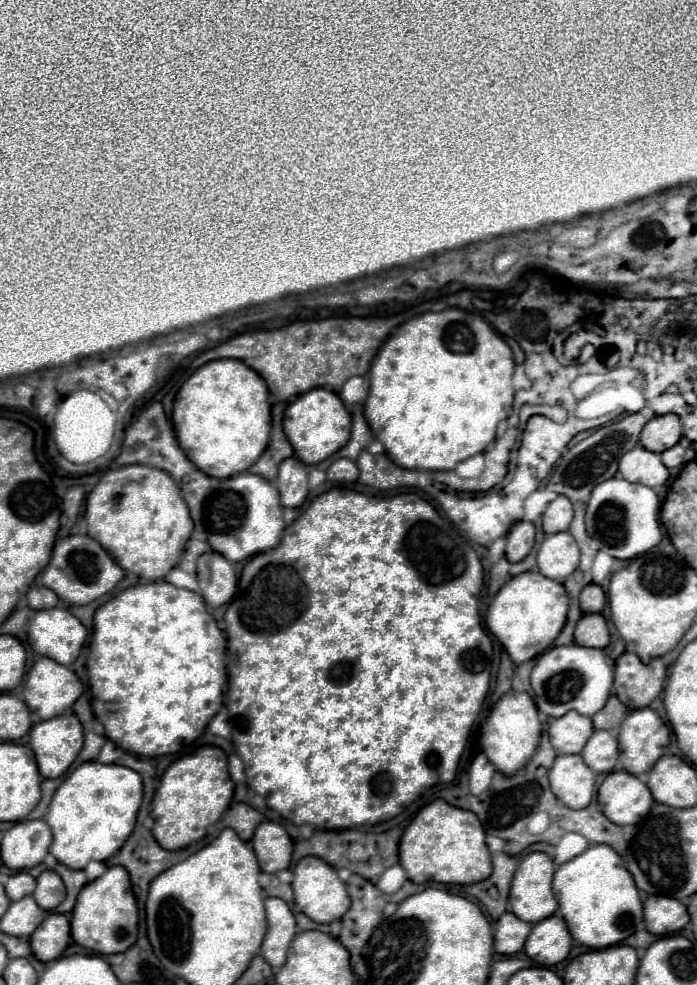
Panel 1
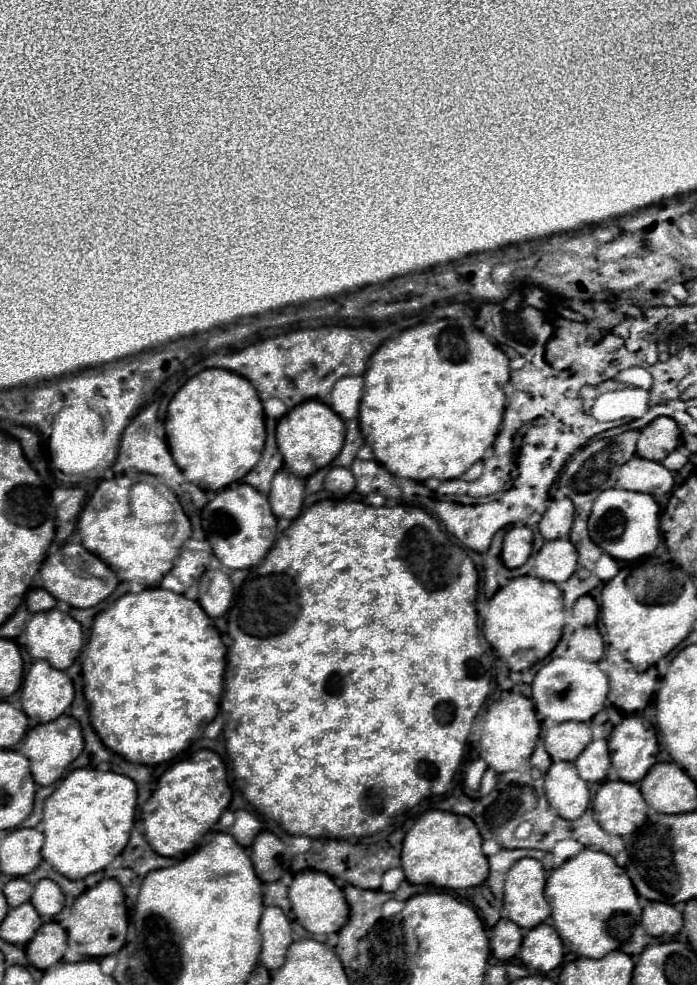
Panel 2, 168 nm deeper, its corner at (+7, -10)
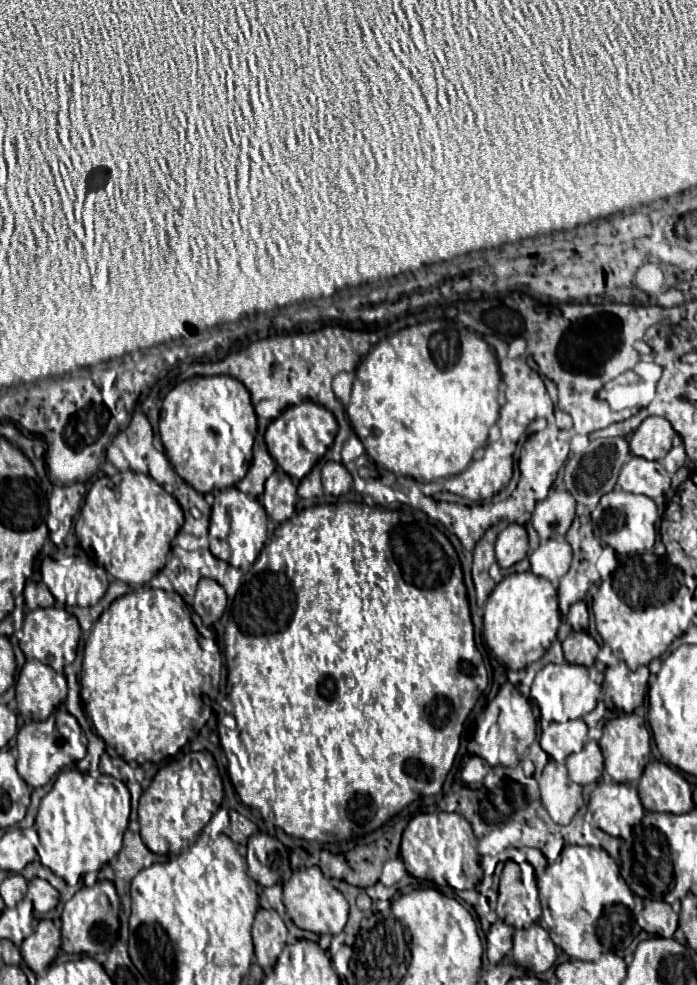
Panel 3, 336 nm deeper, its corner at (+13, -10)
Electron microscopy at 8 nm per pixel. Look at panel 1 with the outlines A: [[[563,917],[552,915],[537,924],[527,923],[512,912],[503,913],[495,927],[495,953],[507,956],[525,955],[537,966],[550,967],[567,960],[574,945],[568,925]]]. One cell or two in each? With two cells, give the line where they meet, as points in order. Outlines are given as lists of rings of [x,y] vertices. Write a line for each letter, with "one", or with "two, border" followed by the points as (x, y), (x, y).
A: two, border (532, 924), (524, 940), (523, 952)

